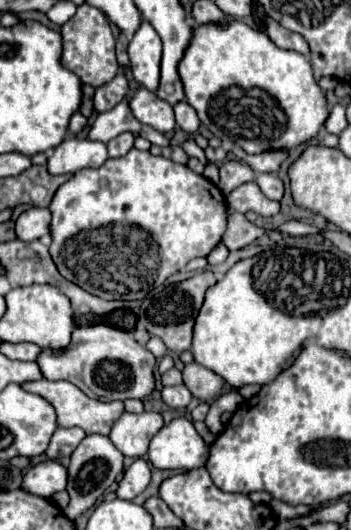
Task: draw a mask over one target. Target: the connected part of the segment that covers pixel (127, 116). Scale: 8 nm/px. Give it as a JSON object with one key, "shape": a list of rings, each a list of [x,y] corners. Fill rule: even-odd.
{"shape":[[[125,96],[115,108],[101,112],[93,124],[93,128],[89,130],[89,138],[91,140],[99,140],[99,142],[109,142],[111,138],[123,134],[123,132],[139,132],[139,120],[131,114],[129,108],[129,100],[131,96]]]}

